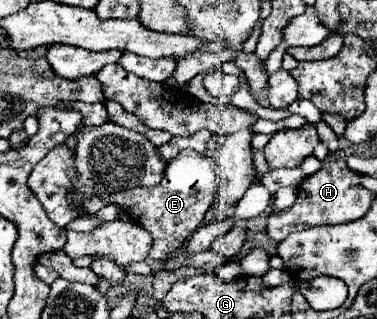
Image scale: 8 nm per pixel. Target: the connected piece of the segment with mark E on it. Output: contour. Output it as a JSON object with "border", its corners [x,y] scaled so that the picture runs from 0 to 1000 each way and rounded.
{"border":[[[491,467],[454,511],[443,511],[438,555],[411,586],[353,586],[294,611],[225,611],[220,643],[225,661],[257,668],[284,636],[310,636],[332,668],[353,674],[369,705],[379,705],[406,743],[406,781],[395,793],[401,812],[432,818],[459,787],[480,781],[485,762],[517,730],[517,718],[538,699],[544,668],[560,655],[570,624],[570,536],[560,511],[538,505],[538,486]]]}

